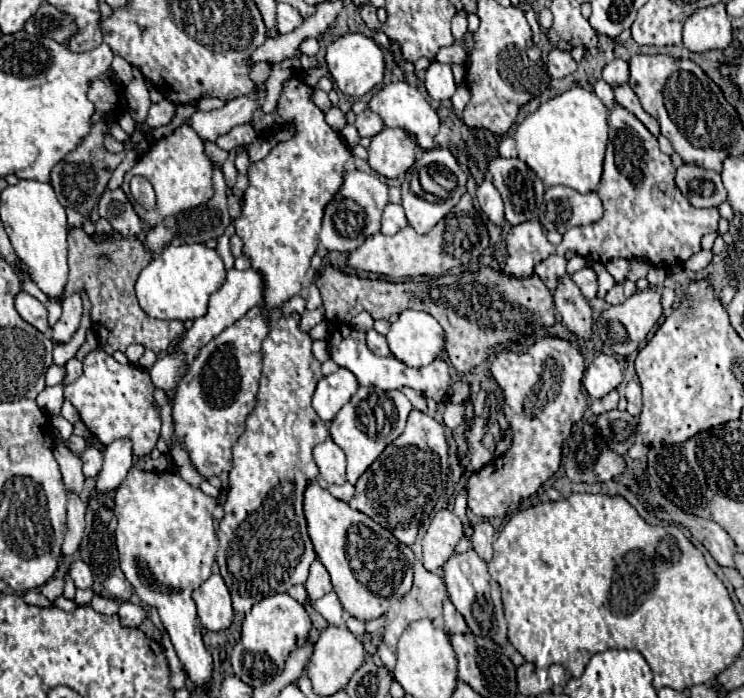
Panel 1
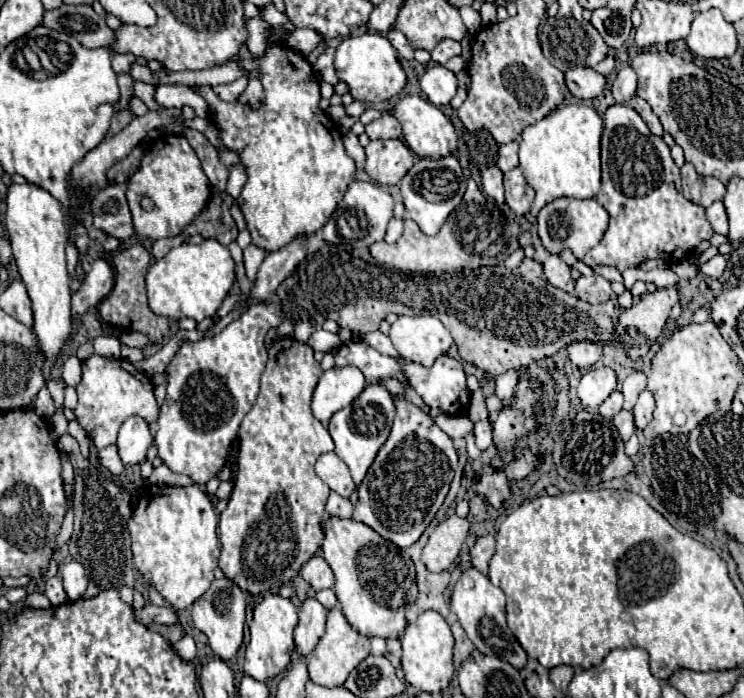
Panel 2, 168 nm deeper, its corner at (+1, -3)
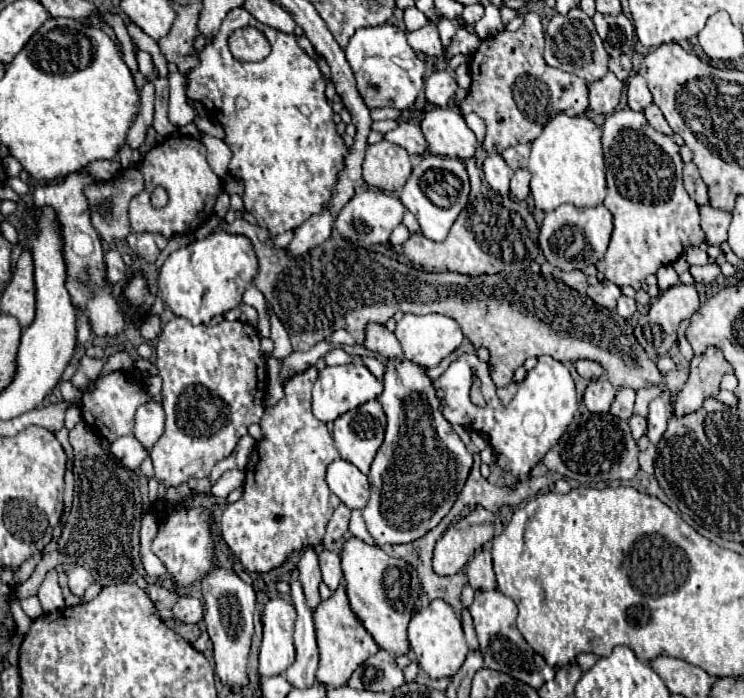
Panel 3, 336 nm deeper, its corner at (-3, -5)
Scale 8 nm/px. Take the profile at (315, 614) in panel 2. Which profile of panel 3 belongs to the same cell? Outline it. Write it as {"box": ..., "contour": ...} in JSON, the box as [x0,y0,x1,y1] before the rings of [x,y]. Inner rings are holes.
{"box":[298,545,322,609],"contour":[[[306,545],[300,551],[298,569],[300,569],[300,581],[302,581],[302,587],[304,587],[308,605],[312,609],[316,609],[316,605],[320,603],[318,583],[322,581],[322,575],[320,575],[320,567],[318,567],[318,551],[316,551],[314,545]]]}

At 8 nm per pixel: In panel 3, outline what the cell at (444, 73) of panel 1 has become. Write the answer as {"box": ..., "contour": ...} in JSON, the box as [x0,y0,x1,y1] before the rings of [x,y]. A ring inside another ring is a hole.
{"box":[426,71,456,107],"contour":[[[434,71],[426,79],[426,101],[434,105],[440,105],[440,107],[448,105],[454,91],[456,91],[456,81],[448,71]]]}

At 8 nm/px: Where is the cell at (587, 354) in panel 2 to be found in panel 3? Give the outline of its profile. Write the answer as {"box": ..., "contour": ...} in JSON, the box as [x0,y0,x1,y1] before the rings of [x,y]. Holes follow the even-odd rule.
{"box":[576,361,604,381],"contour":[[[576,361],[576,369],[578,369],[578,373],[582,377],[592,379],[592,381],[596,381],[598,377],[604,375],[604,369],[598,363],[594,363],[594,361]]]}

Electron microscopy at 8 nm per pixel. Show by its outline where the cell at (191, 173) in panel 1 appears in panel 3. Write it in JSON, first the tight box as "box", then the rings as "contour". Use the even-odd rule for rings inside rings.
{"box":[130,135,222,239],"contour":[[[172,135],[150,149],[140,163],[140,171],[144,175],[146,189],[130,201],[130,227],[134,233],[150,231],[160,233],[166,239],[182,233],[190,235],[210,219],[216,197],[222,193],[222,179],[208,165],[204,143],[186,135]],[[158,185],[168,193],[168,205],[162,209],[154,209],[150,203],[150,193]]]}

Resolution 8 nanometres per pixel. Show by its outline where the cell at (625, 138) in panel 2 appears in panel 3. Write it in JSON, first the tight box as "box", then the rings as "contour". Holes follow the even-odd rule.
{"box":[596,109,704,289],"contour":[[[616,109],[606,117],[602,127],[602,147],[606,159],[606,179],[608,193],[604,199],[604,207],[614,215],[614,233],[608,245],[604,259],[596,265],[600,273],[606,275],[608,281],[618,287],[630,285],[638,289],[646,281],[648,275],[656,273],[662,265],[672,265],[688,247],[704,245],[704,231],[700,229],[700,215],[696,201],[684,189],[682,183],[682,167],[684,161],[680,157],[680,147],[672,141],[672,137],[658,133],[644,113],[632,109]]]}

